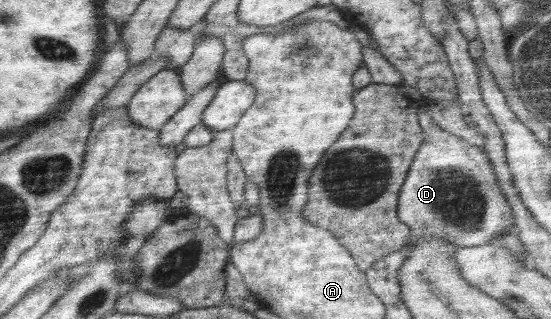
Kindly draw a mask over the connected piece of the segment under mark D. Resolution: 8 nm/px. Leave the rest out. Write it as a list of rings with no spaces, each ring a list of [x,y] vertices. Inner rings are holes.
[[[426,103],[421,106],[418,122],[424,131],[424,143],[420,146],[398,196],[397,217],[400,222],[411,228],[411,232],[420,237],[444,237],[452,245],[473,247],[493,244],[494,239],[508,231],[515,223],[510,204],[500,190],[498,178],[490,164],[487,153],[478,146],[471,146],[458,136],[446,132],[432,120]]]

